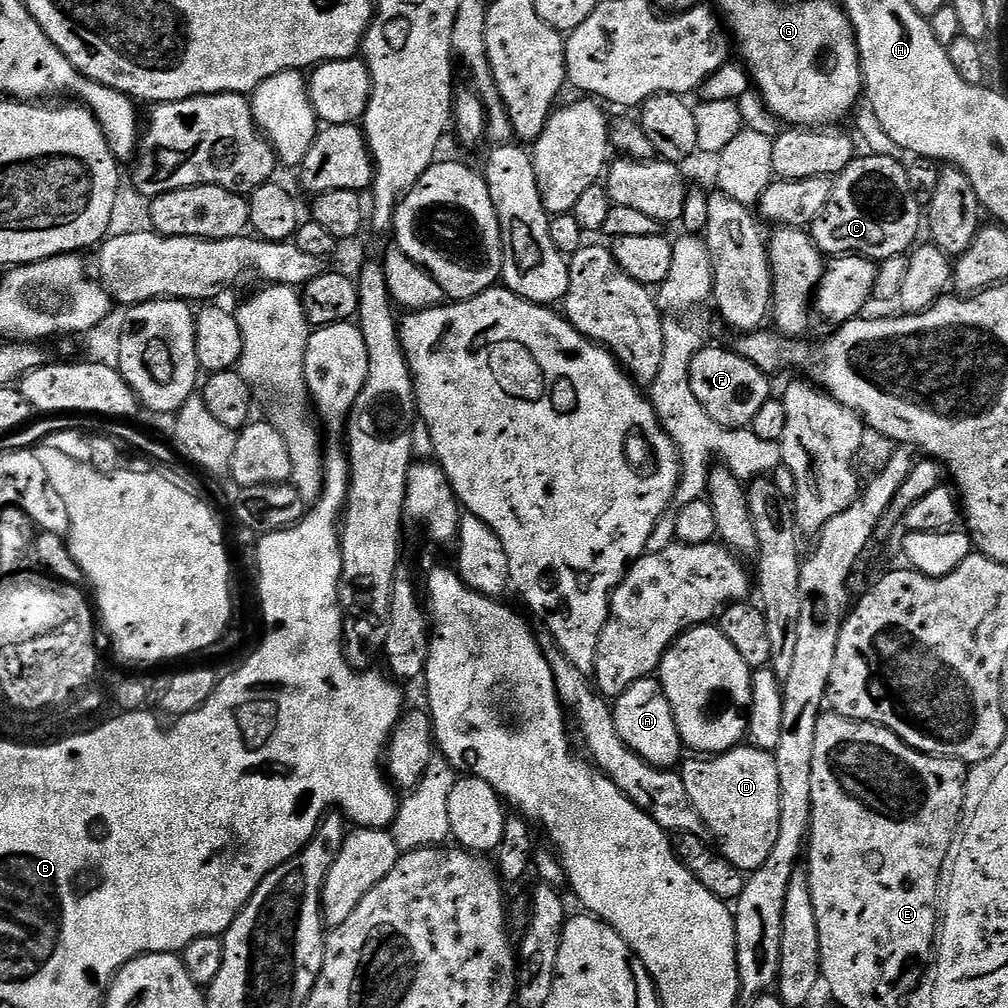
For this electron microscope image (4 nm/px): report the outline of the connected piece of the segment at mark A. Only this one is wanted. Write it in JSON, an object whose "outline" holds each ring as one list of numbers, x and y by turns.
{"outline":[[649,678,631,684,624,693,615,697,612,713,618,738,622,738,622,742,634,750,634,754,646,758,646,762,659,768,675,769,681,763,686,752,684,740,678,734,674,710,670,710,670,702,659,679]]}

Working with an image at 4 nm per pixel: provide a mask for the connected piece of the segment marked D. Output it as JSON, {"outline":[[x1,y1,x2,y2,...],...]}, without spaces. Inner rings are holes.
{"outline":[[737,746,728,752,712,754,707,758,692,759,696,760,683,761,679,774,682,782,686,782,686,794,690,794,690,802,694,810,702,818,710,836,712,832,711,839,715,847,730,863,738,866,738,870,742,870,745,874,757,872,762,862,770,858,770,850,774,850,774,838,778,838,780,786,775,755,764,752,760,748]]}

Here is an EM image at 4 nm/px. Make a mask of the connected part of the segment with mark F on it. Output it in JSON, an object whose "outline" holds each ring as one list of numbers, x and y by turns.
{"outline":[[705,346,698,350,698,354,694,354,694,362,690,362,690,386,693,387,694,394,698,402,702,402,702,410,706,410,706,414,710,414,710,418,714,418,714,422,723,428,744,430,751,425,754,414,758,414,758,410,762,410,762,406,773,399,772,384,768,380,771,380,769,373,758,370,754,362,746,362,746,358,739,356,731,347]]}

